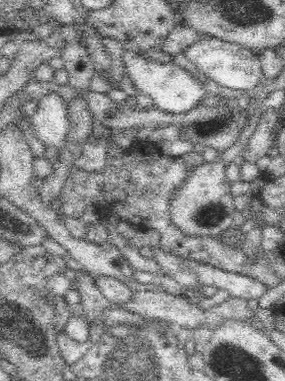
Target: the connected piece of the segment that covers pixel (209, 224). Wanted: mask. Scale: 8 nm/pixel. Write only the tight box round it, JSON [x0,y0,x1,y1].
[170,160,237,238]

